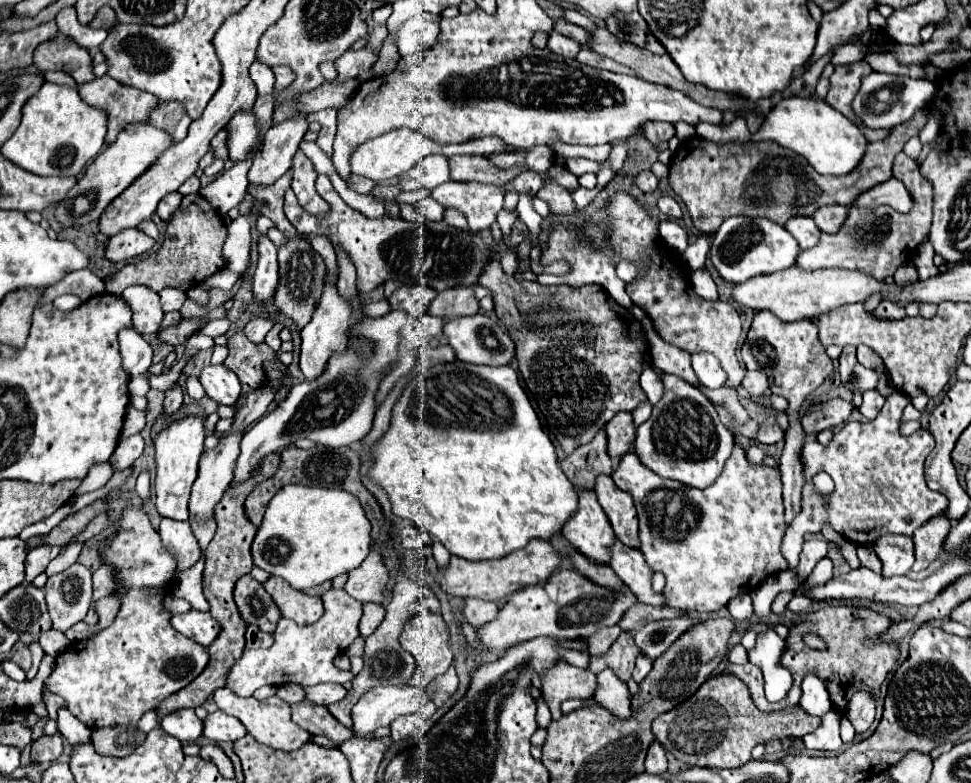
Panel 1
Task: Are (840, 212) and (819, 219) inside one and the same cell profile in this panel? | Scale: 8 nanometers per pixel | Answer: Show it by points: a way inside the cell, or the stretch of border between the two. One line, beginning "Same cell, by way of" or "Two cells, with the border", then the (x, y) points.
Same cell, by way of (828, 211)

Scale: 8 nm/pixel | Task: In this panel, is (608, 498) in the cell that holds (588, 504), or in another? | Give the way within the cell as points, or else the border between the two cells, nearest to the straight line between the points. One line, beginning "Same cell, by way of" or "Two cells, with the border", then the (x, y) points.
Two cells, with the border (593, 490), (596, 492), (598, 503), (600, 503), (602, 509), (606, 512), (607, 518), (610, 520), (610, 525), (614, 530), (616, 539)

